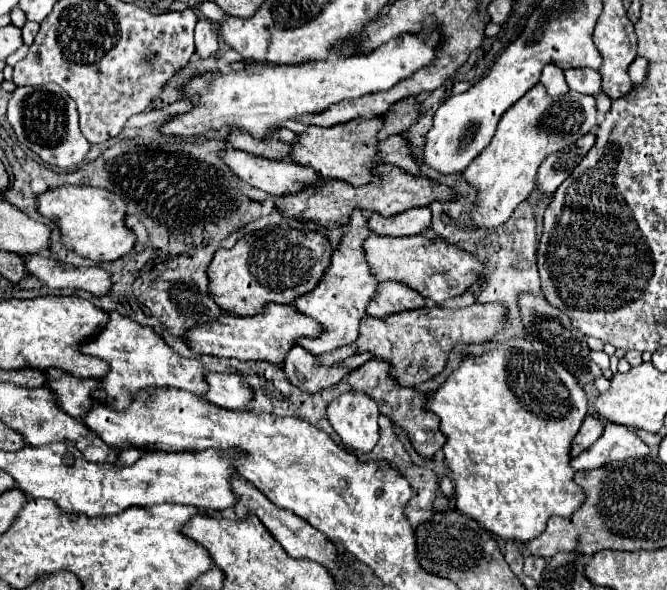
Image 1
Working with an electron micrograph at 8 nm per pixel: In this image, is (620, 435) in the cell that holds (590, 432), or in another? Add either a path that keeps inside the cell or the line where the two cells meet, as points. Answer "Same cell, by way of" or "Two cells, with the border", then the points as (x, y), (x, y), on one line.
Two cells, with the border (573, 457), (576, 458), (577, 455), (584, 453), (584, 450), (591, 448), (596, 443), (596, 440), (603, 434), (605, 421)

